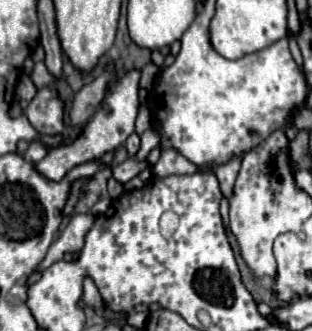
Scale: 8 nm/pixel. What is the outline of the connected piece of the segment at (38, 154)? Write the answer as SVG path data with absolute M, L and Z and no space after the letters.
M31 142L29 148L25 153L23 153L23 157L27 161L38 162L42 160L48 153L48 150L37 142Z

